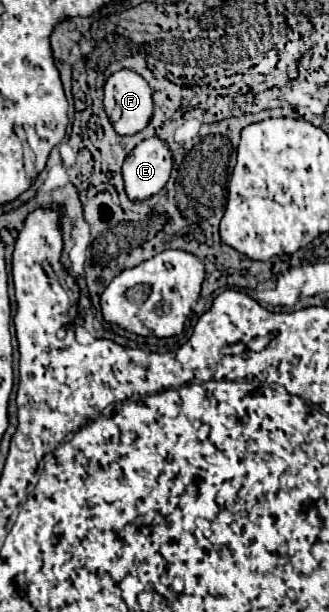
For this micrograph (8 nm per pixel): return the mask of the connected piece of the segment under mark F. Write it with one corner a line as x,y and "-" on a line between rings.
121,69
107,79
103,105
117,135
135,135
151,121
151,87
135,71

